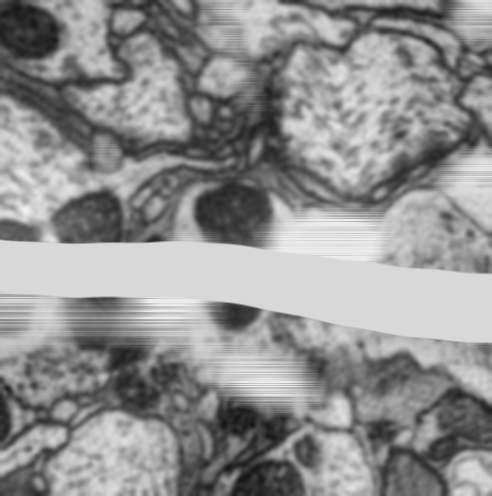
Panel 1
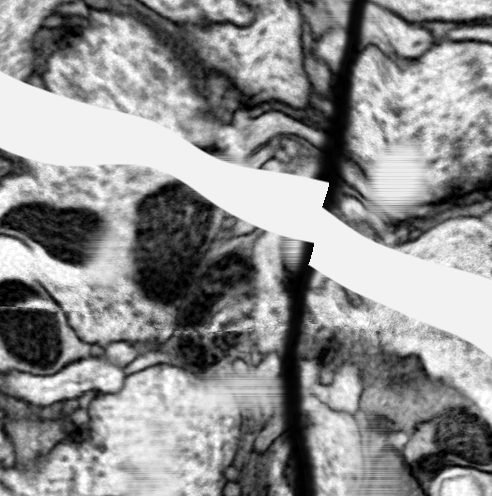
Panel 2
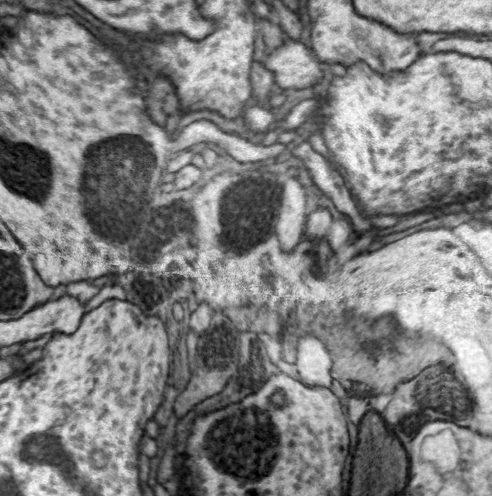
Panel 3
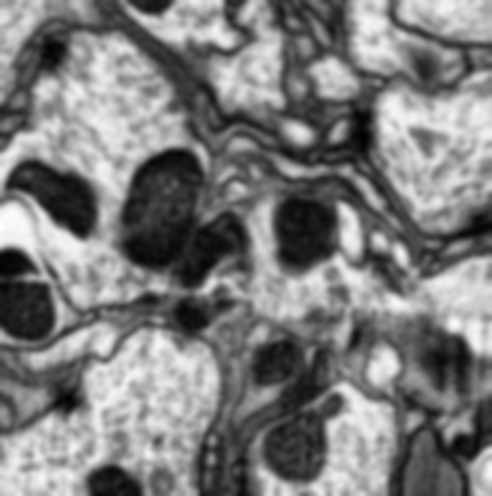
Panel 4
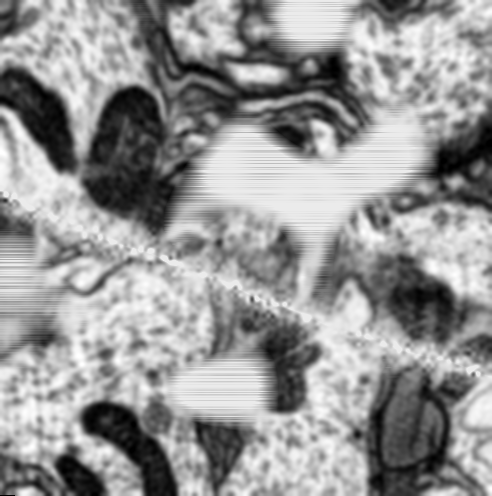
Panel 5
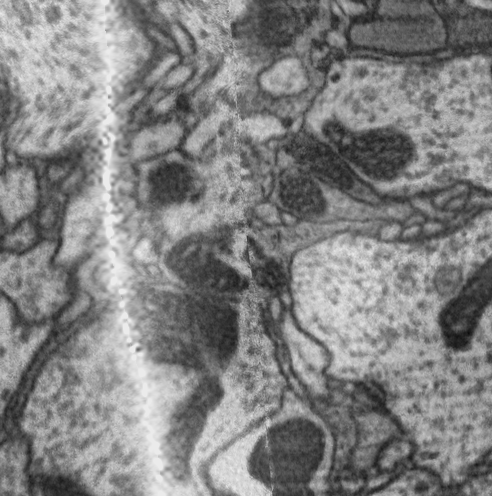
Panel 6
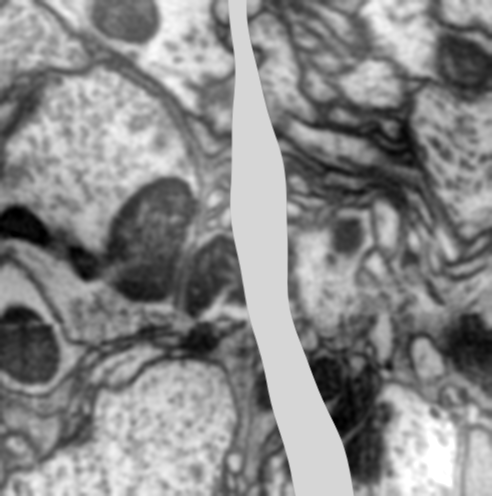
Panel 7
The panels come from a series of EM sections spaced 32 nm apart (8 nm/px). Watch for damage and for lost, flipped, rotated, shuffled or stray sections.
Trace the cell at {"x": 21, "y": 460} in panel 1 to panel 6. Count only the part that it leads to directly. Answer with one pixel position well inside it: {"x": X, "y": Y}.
{"x": 308, "y": 357}

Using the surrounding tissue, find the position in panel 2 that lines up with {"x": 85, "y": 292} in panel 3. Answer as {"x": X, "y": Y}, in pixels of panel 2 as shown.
{"x": 126, "y": 352}

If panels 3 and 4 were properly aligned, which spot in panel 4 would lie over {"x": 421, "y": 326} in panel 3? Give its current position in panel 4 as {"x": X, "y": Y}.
{"x": 484, "y": 353}

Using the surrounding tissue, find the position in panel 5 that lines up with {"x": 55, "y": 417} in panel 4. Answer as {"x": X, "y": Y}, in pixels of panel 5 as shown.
{"x": 31, "y": 351}

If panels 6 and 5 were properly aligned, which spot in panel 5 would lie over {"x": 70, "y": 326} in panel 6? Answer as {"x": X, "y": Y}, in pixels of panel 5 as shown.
{"x": 158, "y": 47}

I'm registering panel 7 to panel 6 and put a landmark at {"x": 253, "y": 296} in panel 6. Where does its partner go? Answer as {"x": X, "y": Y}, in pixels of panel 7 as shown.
{"x": 178, "y": 320}

